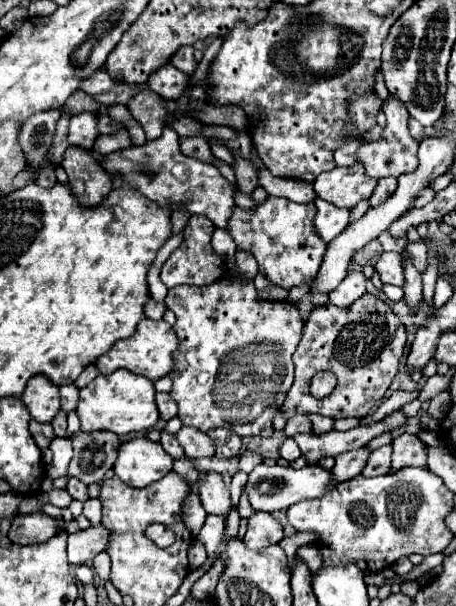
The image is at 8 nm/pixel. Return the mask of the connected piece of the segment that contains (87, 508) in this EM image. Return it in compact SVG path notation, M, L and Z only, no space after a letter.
M87 500L87 502L83 502L83 516L93 526L99 526L101 524L101 502L99 500Z

